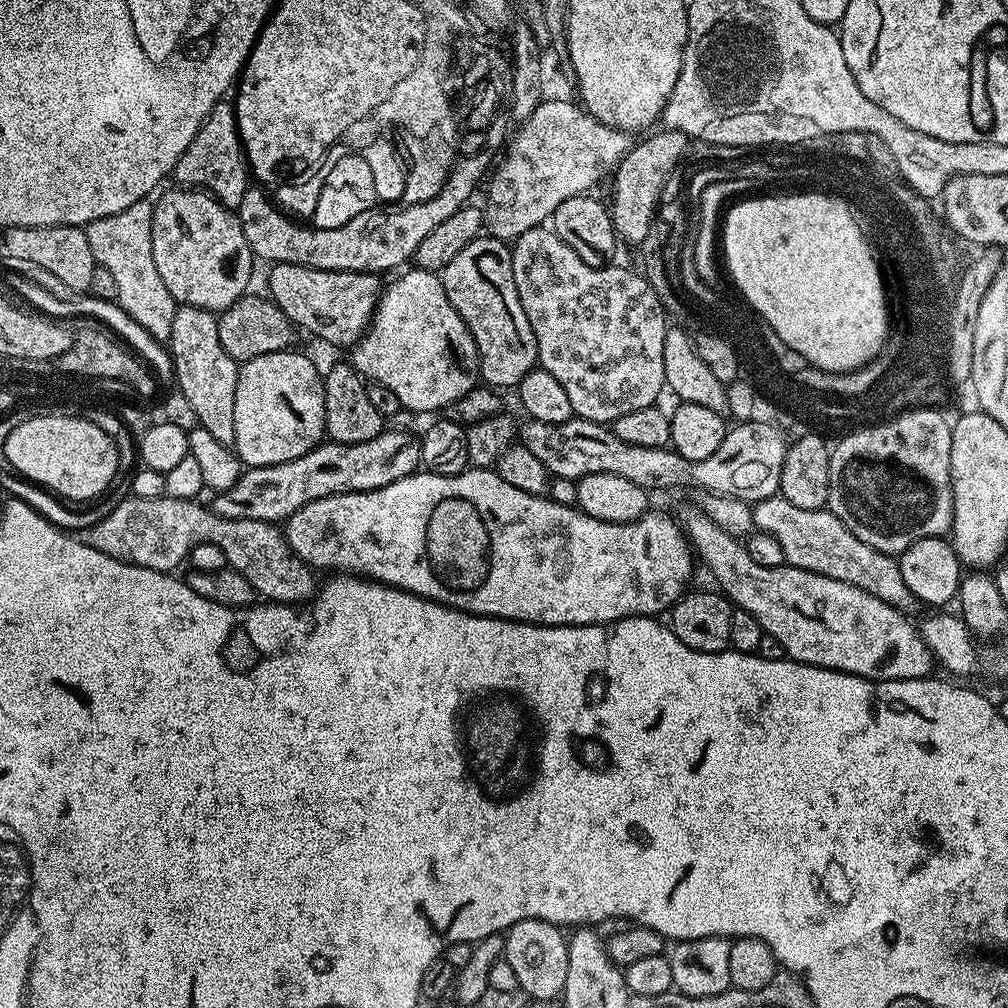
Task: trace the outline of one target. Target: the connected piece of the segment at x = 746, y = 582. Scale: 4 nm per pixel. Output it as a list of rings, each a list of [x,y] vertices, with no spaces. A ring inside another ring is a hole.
[[[695,506],[684,508],[678,515],[678,523],[684,529],[685,536],[692,546],[692,551],[702,563],[708,567],[708,572],[717,580],[719,591],[727,596],[729,601],[737,609],[746,611],[753,615],[761,626],[763,635],[778,638],[778,642],[782,642],[785,657],[796,660],[800,664],[813,664],[819,668],[832,668],[835,672],[849,672],[852,676],[864,676],[867,680],[923,680],[933,675],[934,661],[932,659],[932,651],[926,646],[924,639],[920,637],[920,629],[915,623],[908,621],[909,617],[901,612],[899,608],[890,606],[886,602],[882,602],[882,598],[874,598],[874,594],[866,594],[866,590],[862,590],[858,586],[850,586],[850,582],[838,582],[838,578],[826,578],[822,574],[814,574],[810,570],[802,570],[801,568],[793,568],[787,564],[771,568],[770,566],[758,566],[758,562],[754,562],[754,558],[750,558],[747,547],[737,537],[726,534],[726,530],[722,530],[716,525],[708,515],[701,512]]]

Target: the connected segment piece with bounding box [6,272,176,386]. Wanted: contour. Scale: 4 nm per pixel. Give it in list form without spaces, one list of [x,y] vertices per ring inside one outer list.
[[[12,272],[7,273],[6,279],[14,291],[22,294],[29,309],[53,318],[68,318],[64,316],[76,315],[89,316],[92,319],[89,321],[103,326],[117,340],[127,345],[148,366],[161,385],[175,385],[176,367],[172,364],[171,351],[161,341],[154,339],[150,334],[146,334],[146,330],[142,330],[142,326],[138,326],[138,322],[134,322],[134,318],[130,318],[130,314],[126,314],[126,310],[122,310],[115,300],[100,300],[91,294],[84,294],[77,299],[80,301],[75,304],[72,300],[59,300],[58,297],[52,296],[50,289],[43,288],[38,281],[31,280],[28,276],[19,276],[18,273]]]

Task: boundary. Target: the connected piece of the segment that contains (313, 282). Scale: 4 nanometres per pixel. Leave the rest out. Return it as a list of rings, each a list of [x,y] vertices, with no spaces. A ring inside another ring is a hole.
[[[272,264],[269,269],[267,295],[297,329],[305,328],[328,344],[347,346],[355,345],[367,332],[380,303],[382,283],[377,273],[318,270],[297,264]]]

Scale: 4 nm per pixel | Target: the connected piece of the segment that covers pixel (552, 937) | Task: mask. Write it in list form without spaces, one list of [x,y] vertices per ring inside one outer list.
[[[523,920],[509,928],[504,936],[503,959],[510,962],[520,983],[519,991],[536,1000],[552,1000],[561,995],[566,986],[568,969],[568,941],[557,925],[545,920]]]

